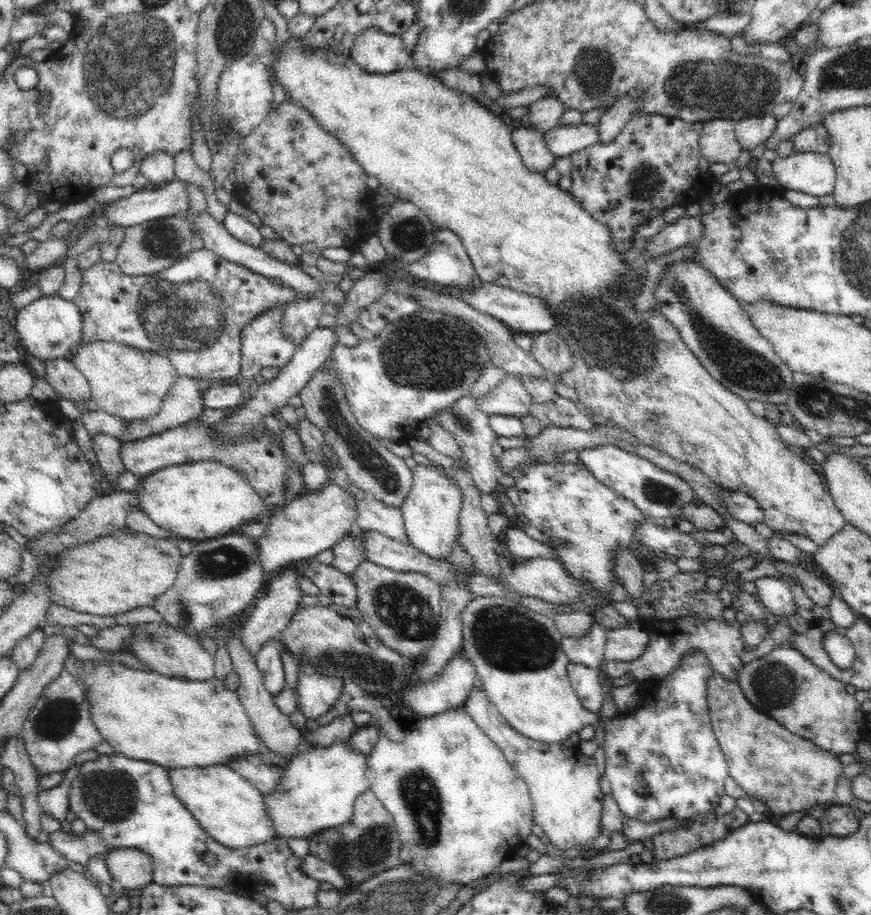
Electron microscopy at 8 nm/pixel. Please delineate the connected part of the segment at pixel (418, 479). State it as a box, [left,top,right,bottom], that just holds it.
[400,464,462,560]

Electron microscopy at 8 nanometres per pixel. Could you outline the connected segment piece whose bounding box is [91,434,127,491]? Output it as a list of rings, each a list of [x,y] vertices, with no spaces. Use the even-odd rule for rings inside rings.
[[[96,434],[91,437],[92,447],[100,463],[101,475],[112,485],[113,491],[118,491],[116,485],[119,474],[127,472],[120,456],[121,442],[118,438],[108,434]]]

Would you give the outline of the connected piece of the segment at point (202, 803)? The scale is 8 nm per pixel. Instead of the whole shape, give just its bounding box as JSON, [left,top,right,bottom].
[167,765,276,848]

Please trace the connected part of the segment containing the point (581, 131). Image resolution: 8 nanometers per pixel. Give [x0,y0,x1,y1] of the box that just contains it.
[544,124,598,159]

